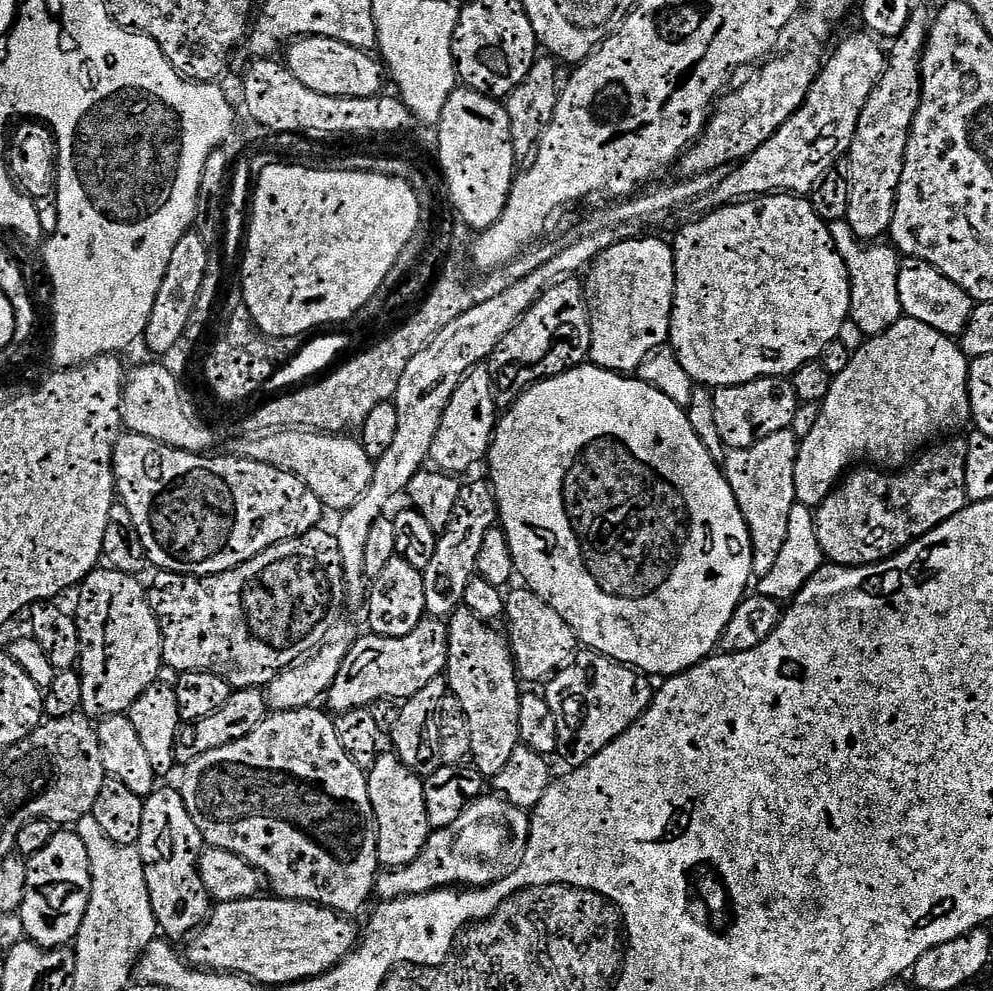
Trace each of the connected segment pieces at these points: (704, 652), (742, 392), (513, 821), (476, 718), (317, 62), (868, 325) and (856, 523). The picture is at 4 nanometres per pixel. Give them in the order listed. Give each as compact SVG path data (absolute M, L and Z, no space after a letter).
M585 362L579 368L570 368L567 372L540 380L523 392L505 412L508 413L499 417L486 465L492 471L490 483L496 493L498 520L511 544L517 573L521 577L524 575L523 583L528 591L538 594L538 598L554 606L554 610L566 618L585 649L627 664L649 678L679 676L704 663L717 651L728 623L746 599L748 583L754 580L754 551L752 532L728 477L717 457L710 455L708 447L698 438L687 411L644 380Z
M763 376L761 380L739 384L733 388L718 388L712 392L712 405L718 422L718 434L729 449L749 448L770 434L795 425L796 411L802 408L791 379L783 376Z
M495 794L481 795L480 799L473 800L464 809L462 815L452 825L448 828L435 829L429 835L426 846L414 863L407 868L385 871L376 881L376 892L384 895L384 898L403 898L456 886L452 884L465 884L468 888L484 888L487 884L488 887L495 886L502 878L514 874L514 870L518 870L518 866L526 859L529 853L529 835L530 816L525 809L515 808Z
M459 607L447 621L448 625L448 667L446 679L451 695L456 696L460 703L463 719L472 735L471 763L477 772L485 778L494 778L510 762L514 750L521 747L520 742L520 698L522 695L522 681L514 659L514 653L509 641L504 640L495 632L495 627L479 620L466 607Z
M302 36L287 45L287 52L286 63L294 78L318 94L334 98L370 98L385 91L385 65L371 51L325 36Z
M833 220L830 224L832 240L842 254L852 287L851 323L864 331L865 337L881 336L902 318L902 302L898 298L898 274L901 253L884 242L865 242L856 236L847 220Z
M948 438L929 447L915 463L895 474L872 466L853 471L814 512L825 557L833 565L845 568L880 564L968 507L968 442L956 439L960 438Z

